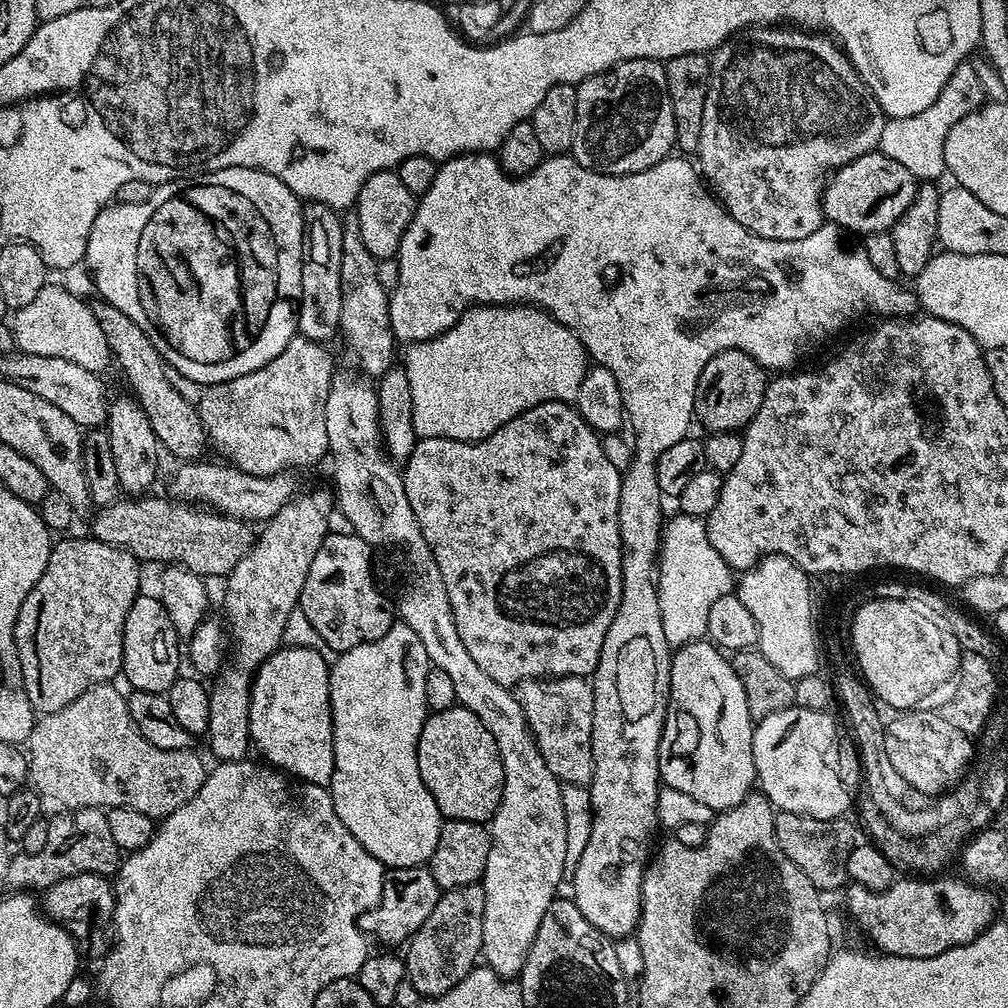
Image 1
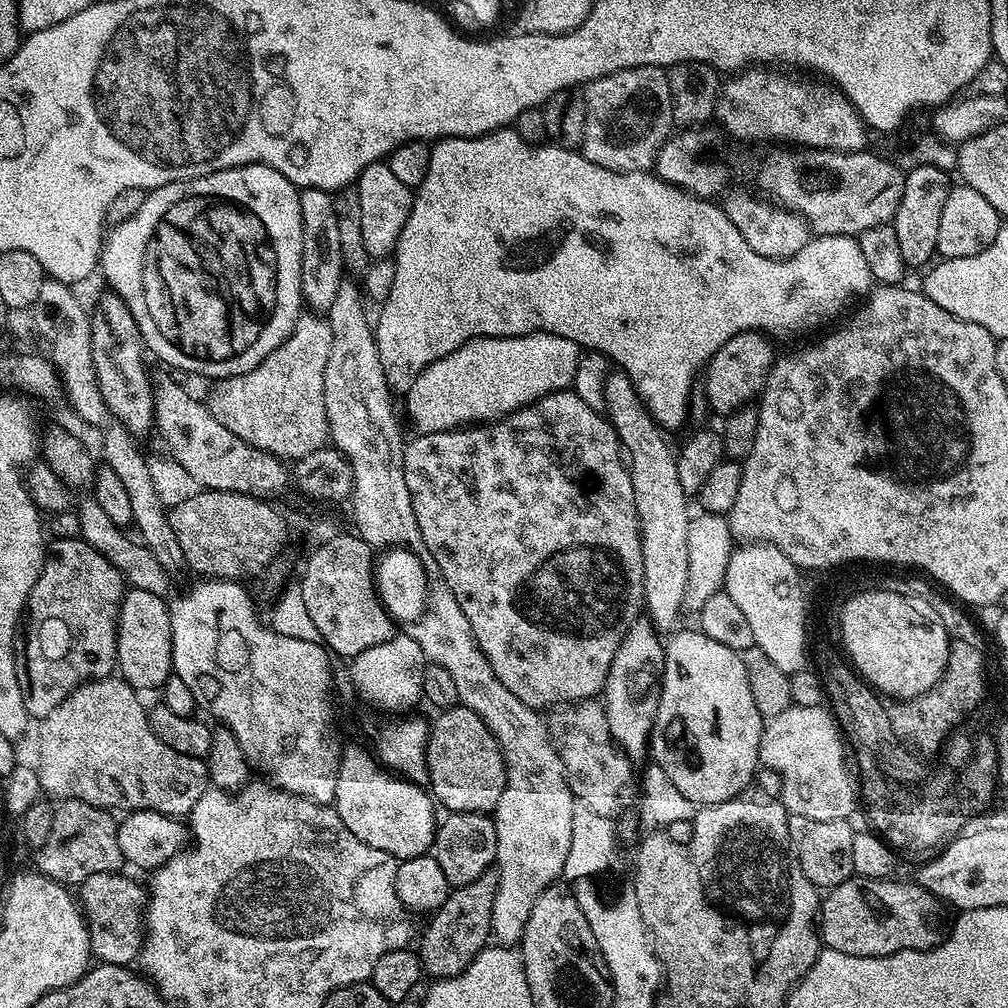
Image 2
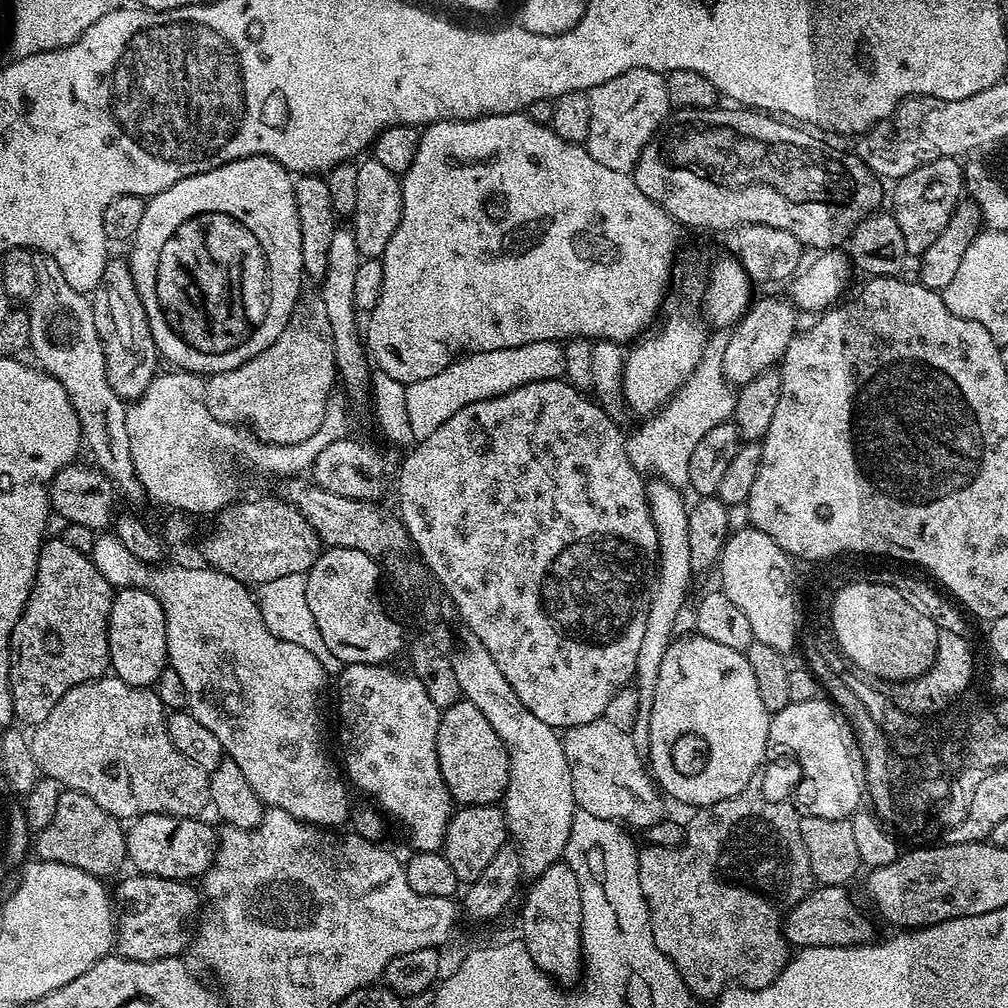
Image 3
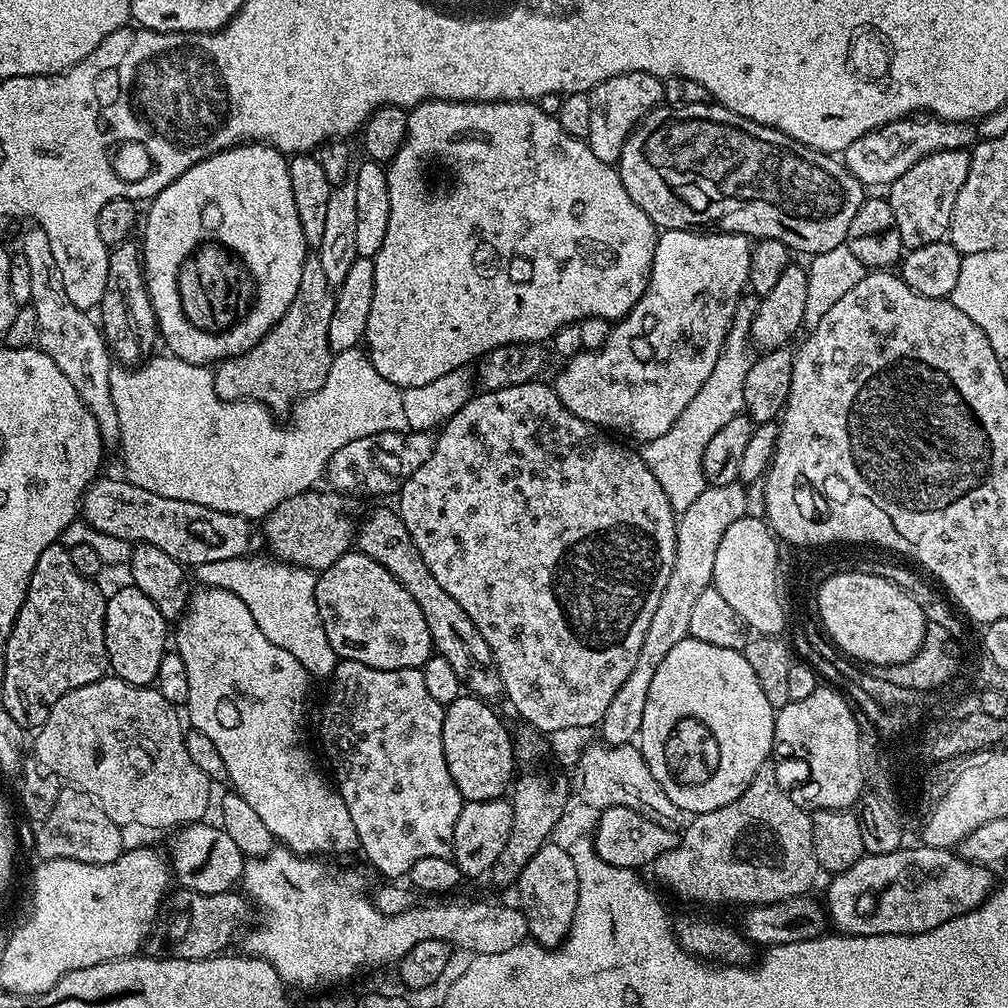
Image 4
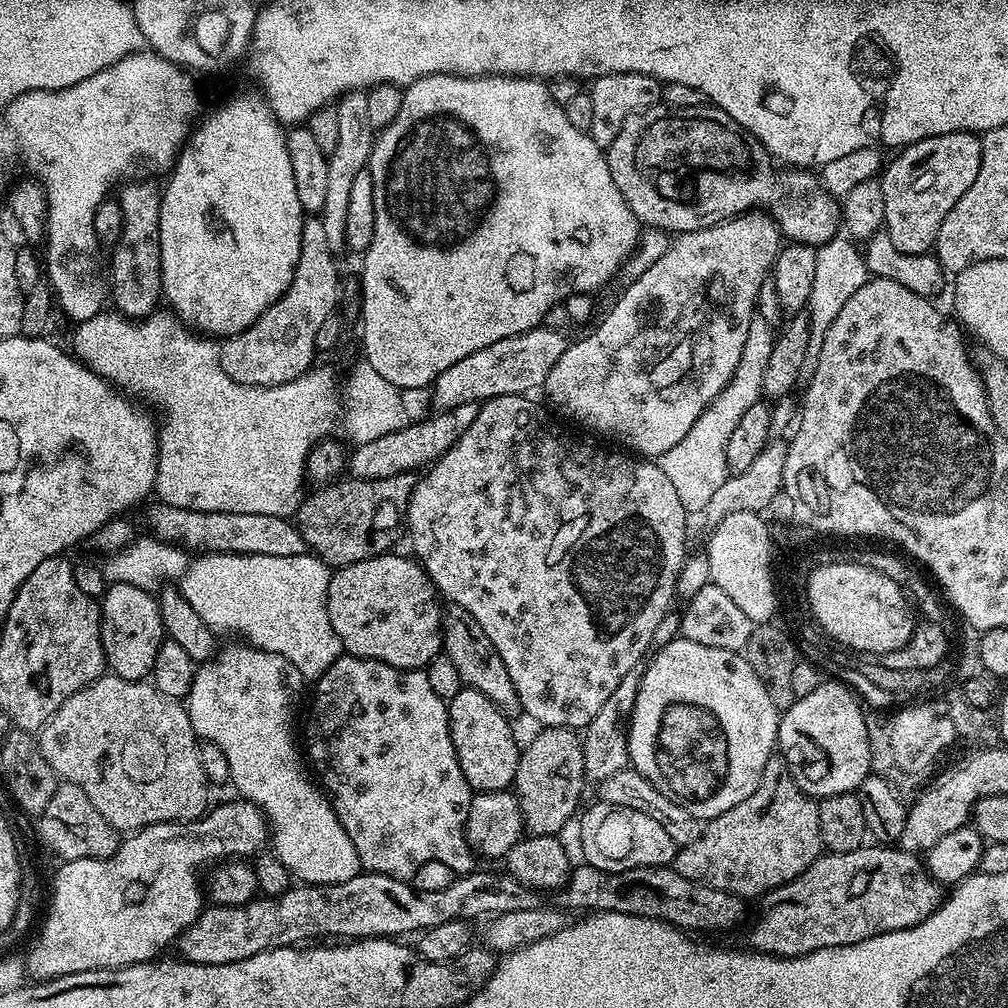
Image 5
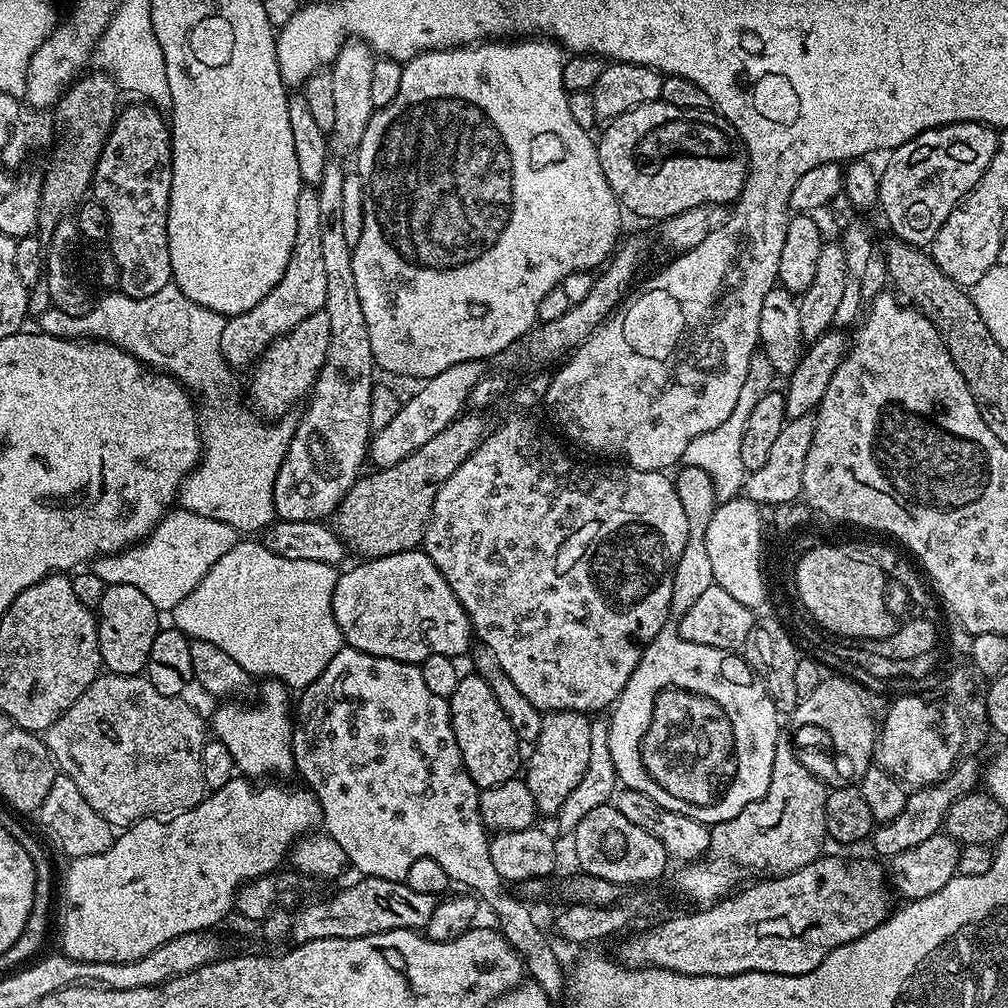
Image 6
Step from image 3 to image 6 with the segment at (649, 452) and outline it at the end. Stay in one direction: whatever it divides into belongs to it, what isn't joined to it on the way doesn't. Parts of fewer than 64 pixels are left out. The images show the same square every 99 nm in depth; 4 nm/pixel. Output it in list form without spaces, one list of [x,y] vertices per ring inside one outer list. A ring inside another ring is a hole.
[[[757,354],[750,358],[750,370],[746,374],[746,382],[742,382],[742,391],[738,393],[738,402],[734,406],[730,418],[722,422],[722,426],[714,426],[706,434],[698,434],[690,446],[686,446],[686,454],[683,463],[690,466],[698,466],[698,470],[706,470],[714,482],[717,501],[723,502],[732,499],[743,489],[746,473],[742,466],[742,434],[746,434],[746,422],[750,413],[754,411],[754,405],[761,400],[767,392],[773,391],[772,384],[778,380],[777,372],[770,364],[768,357]]]

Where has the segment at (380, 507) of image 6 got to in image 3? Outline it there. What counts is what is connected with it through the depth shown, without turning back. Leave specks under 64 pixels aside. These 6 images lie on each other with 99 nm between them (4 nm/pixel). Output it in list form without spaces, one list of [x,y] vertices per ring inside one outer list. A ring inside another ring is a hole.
[[[279,498],[242,500],[215,513],[216,529],[200,544],[203,563],[249,586],[274,582],[286,574],[308,573],[321,554],[322,543],[299,510]]]

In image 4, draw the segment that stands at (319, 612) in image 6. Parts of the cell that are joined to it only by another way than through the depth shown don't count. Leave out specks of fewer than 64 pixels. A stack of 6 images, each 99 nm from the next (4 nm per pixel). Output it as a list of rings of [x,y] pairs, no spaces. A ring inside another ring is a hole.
[[[230,558],[226,562],[206,562],[199,565],[195,572],[201,585],[210,588],[225,588],[234,594],[238,594],[238,598],[242,598],[242,602],[246,602],[246,606],[250,606],[250,614],[254,614],[254,622],[258,622],[262,634],[266,634],[266,638],[270,638],[270,642],[274,642],[274,646],[282,646],[282,650],[290,650],[290,654],[294,654],[294,658],[298,658],[298,662],[302,662],[302,666],[308,672],[309,677],[331,677],[332,671],[336,669],[338,658],[334,654],[334,646],[330,646],[330,638],[326,638],[326,630],[322,626],[322,618],[318,614],[318,602],[316,601],[317,573],[311,572],[309,568],[282,564],[275,558],[256,559],[260,558],[242,560]]]

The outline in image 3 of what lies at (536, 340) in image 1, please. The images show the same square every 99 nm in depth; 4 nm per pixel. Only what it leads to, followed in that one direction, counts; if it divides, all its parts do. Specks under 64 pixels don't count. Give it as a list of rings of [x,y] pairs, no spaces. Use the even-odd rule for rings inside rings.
[[[555,340],[546,342],[530,342],[526,346],[507,348],[506,350],[486,350],[485,352],[470,352],[467,356],[453,360],[446,370],[434,374],[434,378],[422,378],[422,382],[414,382],[406,387],[406,411],[410,417],[410,430],[417,441],[425,440],[446,418],[458,414],[462,406],[470,406],[470,402],[482,402],[495,396],[506,394],[523,384],[535,380],[555,380],[564,376],[564,349]]]

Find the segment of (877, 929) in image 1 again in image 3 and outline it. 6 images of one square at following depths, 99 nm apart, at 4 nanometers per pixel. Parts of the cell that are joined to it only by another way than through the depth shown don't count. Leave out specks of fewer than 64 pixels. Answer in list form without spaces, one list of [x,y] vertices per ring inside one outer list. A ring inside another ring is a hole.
[[[826,884],[813,887],[803,898],[782,916],[784,938],[793,949],[817,948],[818,946],[842,946],[867,944],[873,939],[872,924],[860,913],[858,905],[852,901],[847,887]]]

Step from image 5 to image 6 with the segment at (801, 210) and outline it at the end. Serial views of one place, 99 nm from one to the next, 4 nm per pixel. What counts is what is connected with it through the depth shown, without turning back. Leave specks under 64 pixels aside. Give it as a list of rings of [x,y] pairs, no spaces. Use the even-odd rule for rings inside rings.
[[[659,99],[652,104],[643,104],[634,110],[626,110],[626,114],[616,116],[613,120],[607,121],[603,127],[604,133],[598,136],[598,143],[596,145],[600,165],[602,166],[602,174],[610,186],[610,190],[615,194],[617,200],[619,200],[621,209],[628,211],[629,208],[634,215],[641,216],[644,220],[659,222],[666,219],[667,216],[677,216],[686,210],[690,210],[696,206],[702,206],[703,204],[723,204],[726,206],[731,202],[739,200],[741,192],[744,191],[744,181],[748,178],[750,165],[747,155],[742,151],[740,135],[736,133],[735,126],[725,116],[721,116],[715,110],[678,110],[674,106],[670,106]]]

